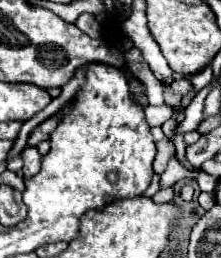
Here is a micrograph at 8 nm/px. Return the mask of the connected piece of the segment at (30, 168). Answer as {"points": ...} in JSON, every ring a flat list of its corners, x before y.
{"points":[[26,147,26,149,22,151,22,159,24,159,24,167,22,167,24,179,34,177,34,175,40,171,42,155,38,153,38,149,36,149,36,147]]}

